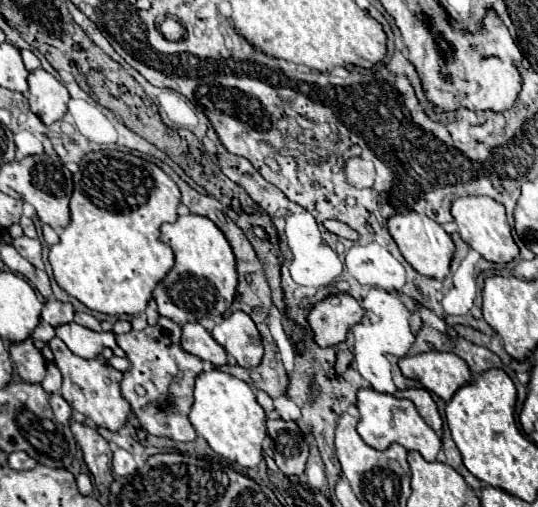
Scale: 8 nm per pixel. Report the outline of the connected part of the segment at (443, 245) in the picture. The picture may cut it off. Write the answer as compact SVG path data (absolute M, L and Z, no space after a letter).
M409 211L405 215L397 213L397 215L389 217L387 225L389 225L389 233L395 239L401 255L417 273L421 273L425 277L433 277L433 279L445 279L449 275L449 263L451 263L455 245L439 223L435 223L427 215Z

